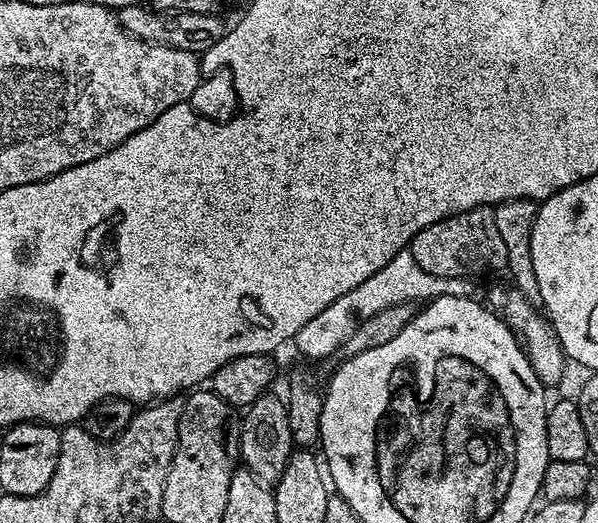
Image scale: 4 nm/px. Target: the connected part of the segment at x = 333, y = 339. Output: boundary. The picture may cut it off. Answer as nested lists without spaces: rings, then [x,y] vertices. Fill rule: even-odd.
[[[409,251],[397,253],[392,259],[392,263],[380,267],[376,275],[368,275],[360,287],[348,291],[348,295],[340,295],[336,303],[331,303],[329,307],[324,307],[320,315],[315,315],[313,319],[308,319],[300,331],[296,331],[292,342],[310,361],[320,361],[324,357],[330,356],[336,349],[341,350],[346,341],[364,323],[364,319],[372,319],[372,315],[378,315],[393,305],[405,305],[407,303],[425,303],[435,297],[461,297],[469,294],[471,282],[465,277],[437,277],[428,275],[416,259],[412,259]]]

